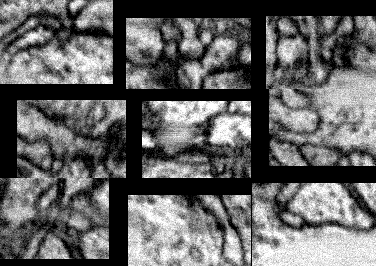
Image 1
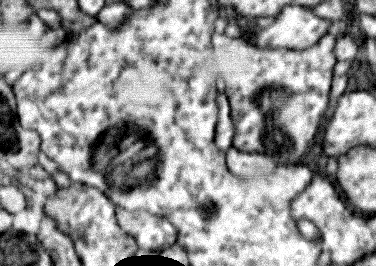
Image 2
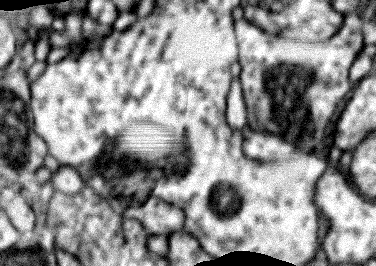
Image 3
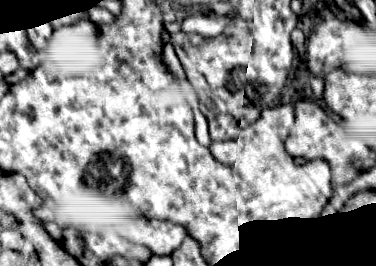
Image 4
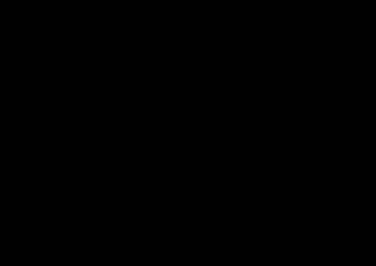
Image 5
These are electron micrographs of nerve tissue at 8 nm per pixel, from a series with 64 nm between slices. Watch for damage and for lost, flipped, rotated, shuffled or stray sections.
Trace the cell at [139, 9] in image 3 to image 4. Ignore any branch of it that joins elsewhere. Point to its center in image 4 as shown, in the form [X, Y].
[97, 15]

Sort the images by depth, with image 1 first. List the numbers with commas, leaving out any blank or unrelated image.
1, 4, 2, 3

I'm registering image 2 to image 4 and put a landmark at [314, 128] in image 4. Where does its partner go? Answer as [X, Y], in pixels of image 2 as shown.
[323, 195]

